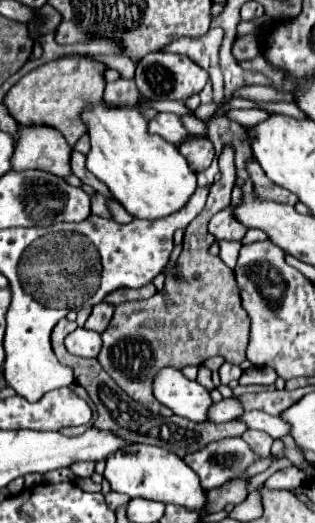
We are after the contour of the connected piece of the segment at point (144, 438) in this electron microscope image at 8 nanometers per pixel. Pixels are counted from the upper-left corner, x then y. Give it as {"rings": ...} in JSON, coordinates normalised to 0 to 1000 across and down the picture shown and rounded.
{"rings":[[[197,612],[171,623],[165,631],[165,665],[171,665],[171,677],[178,685],[222,700],[235,707],[235,730],[254,734],[286,765],[305,772],[311,780],[311,799],[298,807],[298,818],[311,822],[349,822],[362,826],[368,834],[394,837],[400,845],[425,845],[425,849],[483,849],[483,853],[508,853],[521,860],[546,860],[552,868],[565,868],[571,876],[584,876],[590,868],[610,868],[610,864],[629,864],[641,857],[654,857],[667,845],[686,845],[686,841],[711,841],[711,837],[743,837],[743,834],[768,834],[787,815],[768,807],[768,803],[737,803],[737,807],[717,807],[717,811],[679,811],[679,807],[610,807],[597,799],[571,799],[571,795],[540,795],[540,799],[521,799],[521,795],[502,795],[502,792],[483,792],[470,788],[457,776],[444,776],[438,769],[425,769],[317,700],[311,688],[273,688],[273,685],[241,685],[229,677],[210,673],[203,665],[203,642],[216,642],[229,631],[241,631],[241,620],[235,616],[216,616],[216,612]]]}

